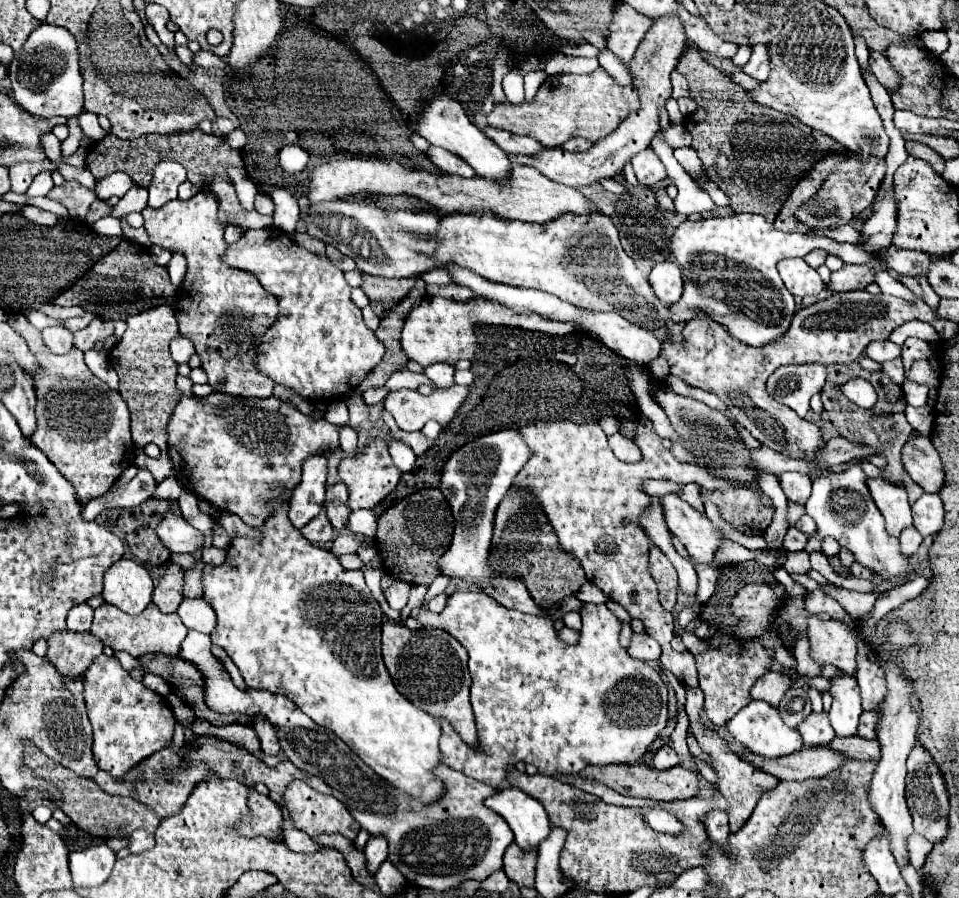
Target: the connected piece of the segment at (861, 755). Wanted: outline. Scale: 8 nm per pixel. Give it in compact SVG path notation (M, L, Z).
M833 738L829 742L831 750L837 750L841 754L849 754L849 758L855 760L879 760L879 742L877 740L865 740L865 738Z

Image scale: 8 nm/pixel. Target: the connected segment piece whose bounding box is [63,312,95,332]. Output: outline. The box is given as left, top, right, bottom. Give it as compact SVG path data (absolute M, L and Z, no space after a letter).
M85 312L83 316L77 316L77 318L71 318L71 320L65 320L63 324L71 330L71 332L75 332L75 330L81 330L81 328L87 328L89 324L91 324L91 320L95 318L95 314L91 314L91 312Z

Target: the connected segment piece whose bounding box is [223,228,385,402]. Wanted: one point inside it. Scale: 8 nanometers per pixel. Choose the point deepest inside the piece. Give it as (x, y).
(319, 346)

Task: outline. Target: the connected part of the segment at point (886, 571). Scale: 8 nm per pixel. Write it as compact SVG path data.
M853 466L839 474L821 474L813 480L813 494L807 500L807 514L815 520L819 538L833 536L841 548L849 550L855 560L877 574L881 580L903 584L911 570L909 558L905 558L899 550L899 538L893 538L885 530L885 520L877 510L869 488L865 484L865 474L859 466Z

